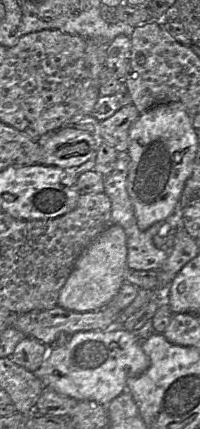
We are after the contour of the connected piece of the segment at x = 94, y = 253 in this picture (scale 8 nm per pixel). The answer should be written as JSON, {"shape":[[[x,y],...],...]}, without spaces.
{"shape":[[[110,224],[78,257],[62,287],[57,305],[75,312],[91,312],[107,306],[125,283],[127,237],[124,229]]]}

